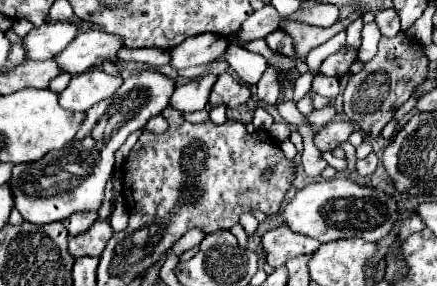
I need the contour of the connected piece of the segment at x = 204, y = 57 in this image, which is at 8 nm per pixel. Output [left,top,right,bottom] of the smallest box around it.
[170,33,226,69]

